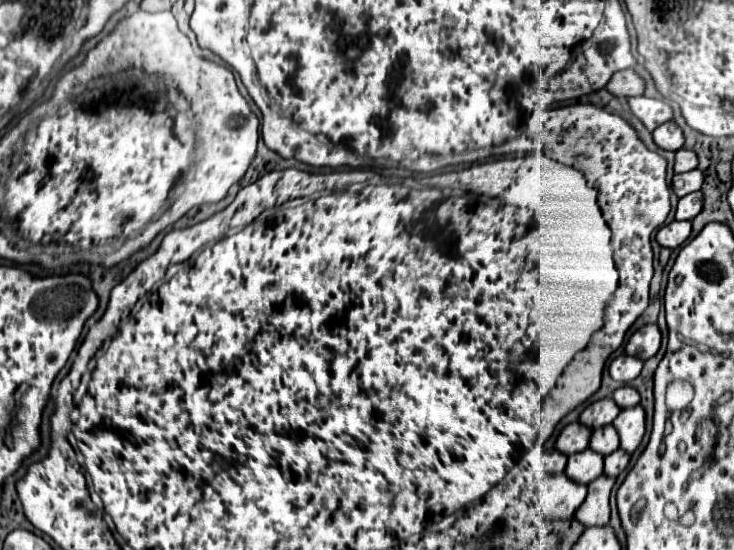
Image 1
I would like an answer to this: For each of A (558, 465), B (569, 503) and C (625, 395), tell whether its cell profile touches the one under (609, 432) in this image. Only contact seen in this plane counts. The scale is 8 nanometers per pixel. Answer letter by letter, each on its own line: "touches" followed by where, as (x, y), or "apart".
A: apart
B: apart
C: apart

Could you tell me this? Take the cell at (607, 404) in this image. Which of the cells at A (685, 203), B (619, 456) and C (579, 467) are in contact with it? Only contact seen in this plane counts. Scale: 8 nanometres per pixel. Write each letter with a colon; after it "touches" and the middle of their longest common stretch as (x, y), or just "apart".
A: apart
B: apart
C: apart

